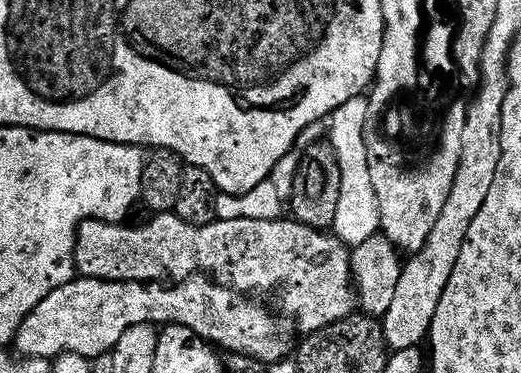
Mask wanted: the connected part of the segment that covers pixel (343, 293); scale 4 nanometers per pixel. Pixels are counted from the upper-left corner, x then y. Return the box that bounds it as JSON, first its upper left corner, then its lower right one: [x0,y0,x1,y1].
[77,212,355,334]

